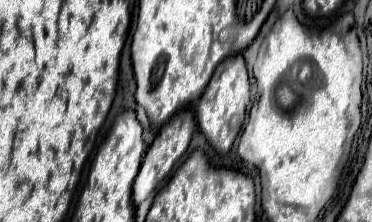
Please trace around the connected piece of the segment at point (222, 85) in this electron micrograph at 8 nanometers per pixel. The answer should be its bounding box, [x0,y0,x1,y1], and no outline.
[197,54,251,154]

